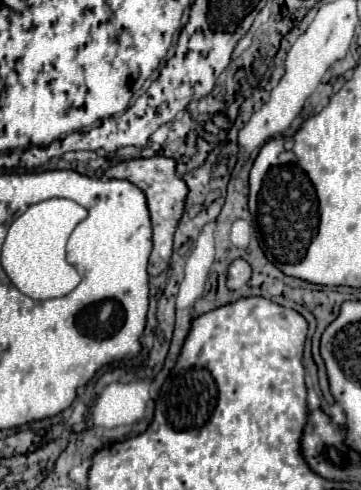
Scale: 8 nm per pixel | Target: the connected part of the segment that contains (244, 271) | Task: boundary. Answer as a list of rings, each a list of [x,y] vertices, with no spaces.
[[[234,260],[230,270],[228,270],[228,288],[230,290],[238,290],[242,286],[246,286],[250,282],[250,276],[252,276],[252,268],[246,260]]]

